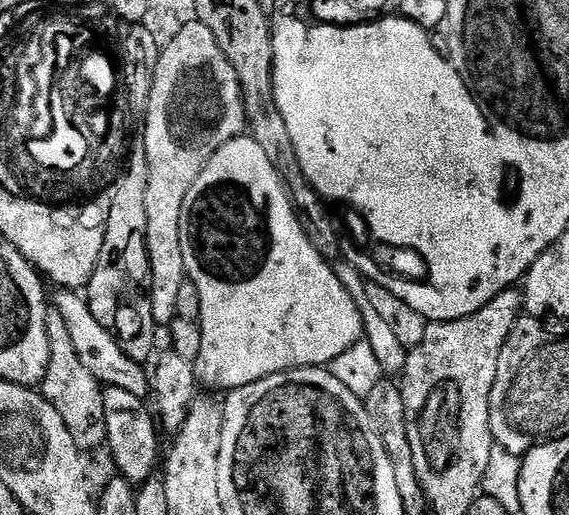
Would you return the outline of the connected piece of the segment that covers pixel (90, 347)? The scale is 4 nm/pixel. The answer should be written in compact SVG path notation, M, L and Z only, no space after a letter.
M62 289L57 294L52 299L53 310L60 317L64 317L64 325L68 325L70 344L72 349L76 349L76 357L80 357L84 369L88 369L88 373L92 373L92 377L96 377L106 387L125 389L127 393L136 393L143 397L149 396L152 379L148 371L145 371L147 368L120 349L112 333L108 333L108 329L104 329L104 325L100 325L100 321L92 317L92 309L85 298L74 289Z

